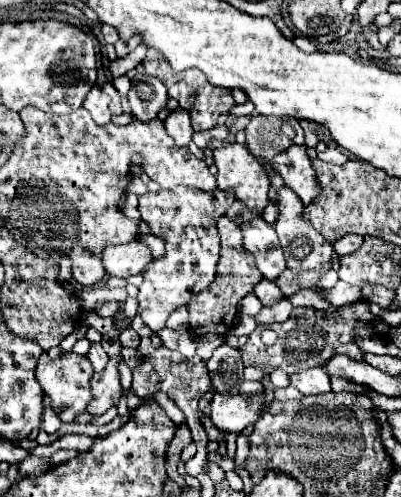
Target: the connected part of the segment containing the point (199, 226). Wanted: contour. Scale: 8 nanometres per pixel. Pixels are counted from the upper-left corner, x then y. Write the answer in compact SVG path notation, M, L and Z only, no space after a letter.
M176 187L170 191L160 189L140 197L138 209L142 221L146 221L150 231L166 243L166 255L158 261L152 261L152 265L142 271L144 281L138 291L138 315L152 331L164 329L168 315L176 307L186 305L196 293L214 281L220 249L216 221L232 203L234 193L222 189L194 191L190 187Z

